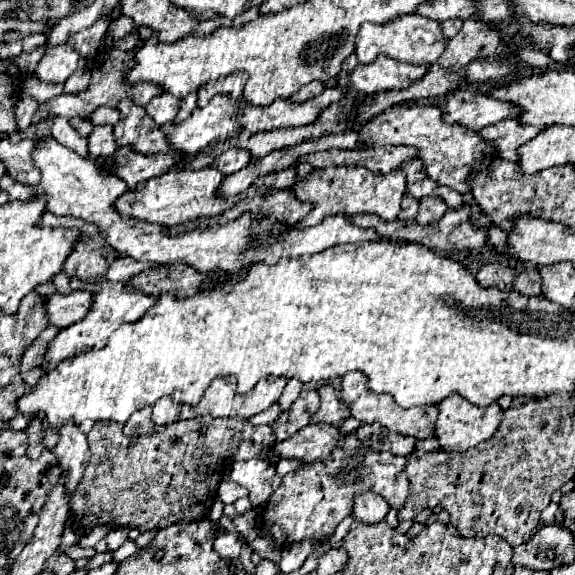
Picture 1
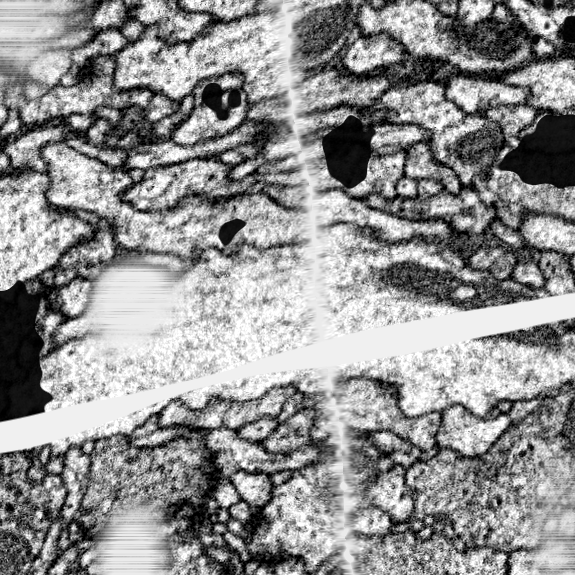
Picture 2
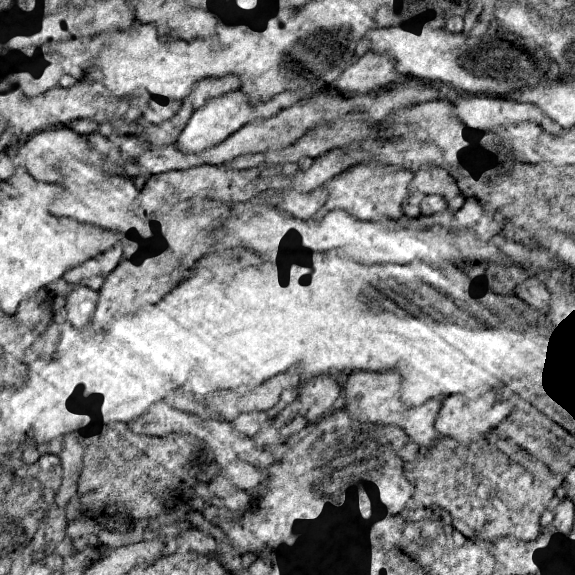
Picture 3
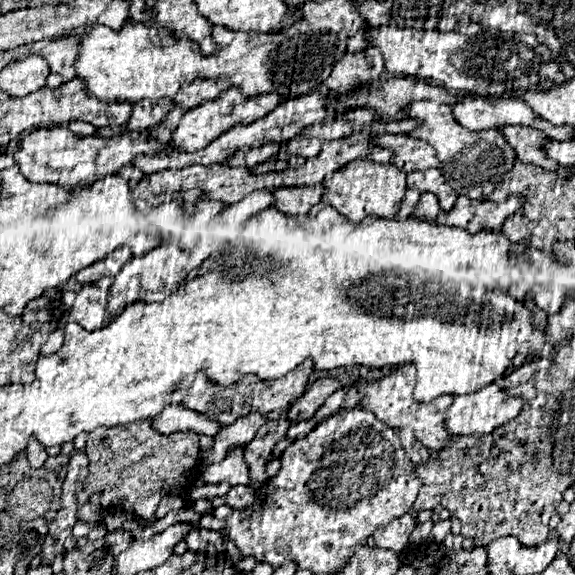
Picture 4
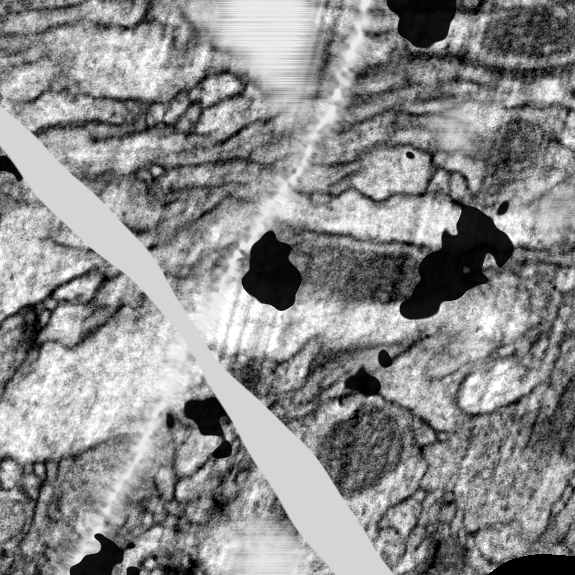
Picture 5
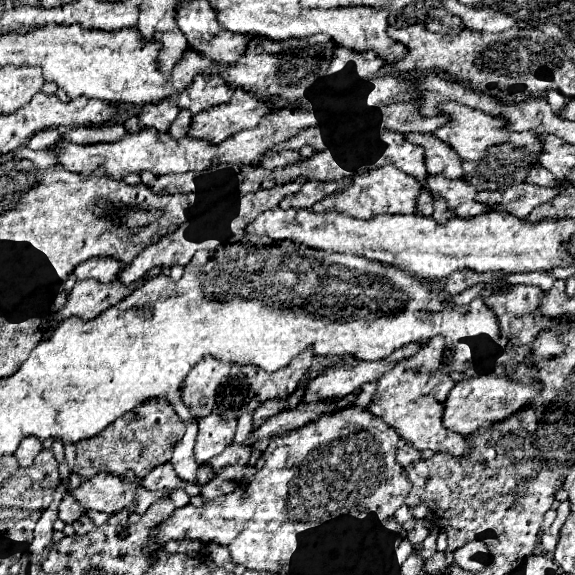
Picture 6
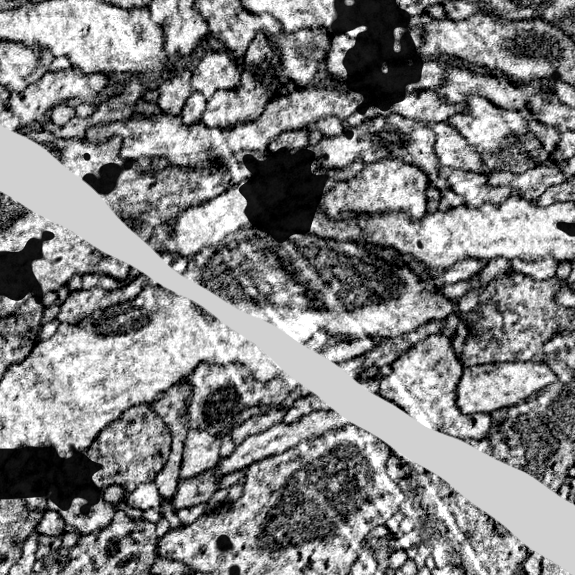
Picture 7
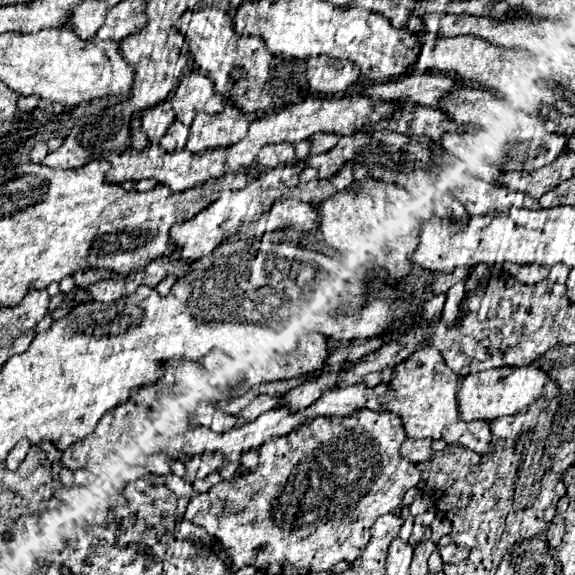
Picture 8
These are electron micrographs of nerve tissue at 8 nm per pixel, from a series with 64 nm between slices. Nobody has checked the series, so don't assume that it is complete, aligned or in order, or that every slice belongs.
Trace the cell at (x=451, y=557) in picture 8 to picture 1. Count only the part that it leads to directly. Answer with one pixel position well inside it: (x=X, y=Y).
(x=553, y=546)

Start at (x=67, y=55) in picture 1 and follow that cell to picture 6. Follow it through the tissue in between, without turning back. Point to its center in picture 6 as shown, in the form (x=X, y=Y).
(x=11, y=87)

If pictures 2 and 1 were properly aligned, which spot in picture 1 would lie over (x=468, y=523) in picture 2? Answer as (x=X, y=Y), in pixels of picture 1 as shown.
(x=466, y=514)

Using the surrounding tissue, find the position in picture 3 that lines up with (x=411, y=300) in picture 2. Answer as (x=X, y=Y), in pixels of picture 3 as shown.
(x=415, y=320)

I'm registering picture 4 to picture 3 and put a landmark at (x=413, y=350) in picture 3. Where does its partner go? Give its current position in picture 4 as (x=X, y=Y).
(x=421, y=350)

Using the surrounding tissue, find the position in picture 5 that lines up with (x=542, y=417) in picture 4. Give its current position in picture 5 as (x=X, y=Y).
(x=553, y=396)

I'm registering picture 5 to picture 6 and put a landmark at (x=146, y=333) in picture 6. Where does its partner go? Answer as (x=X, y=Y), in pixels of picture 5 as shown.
(x=135, y=348)

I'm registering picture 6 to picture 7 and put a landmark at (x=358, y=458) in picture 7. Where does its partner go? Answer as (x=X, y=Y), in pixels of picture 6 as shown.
(x=366, y=445)

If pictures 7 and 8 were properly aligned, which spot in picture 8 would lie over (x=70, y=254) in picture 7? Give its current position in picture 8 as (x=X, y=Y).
(x=74, y=245)

